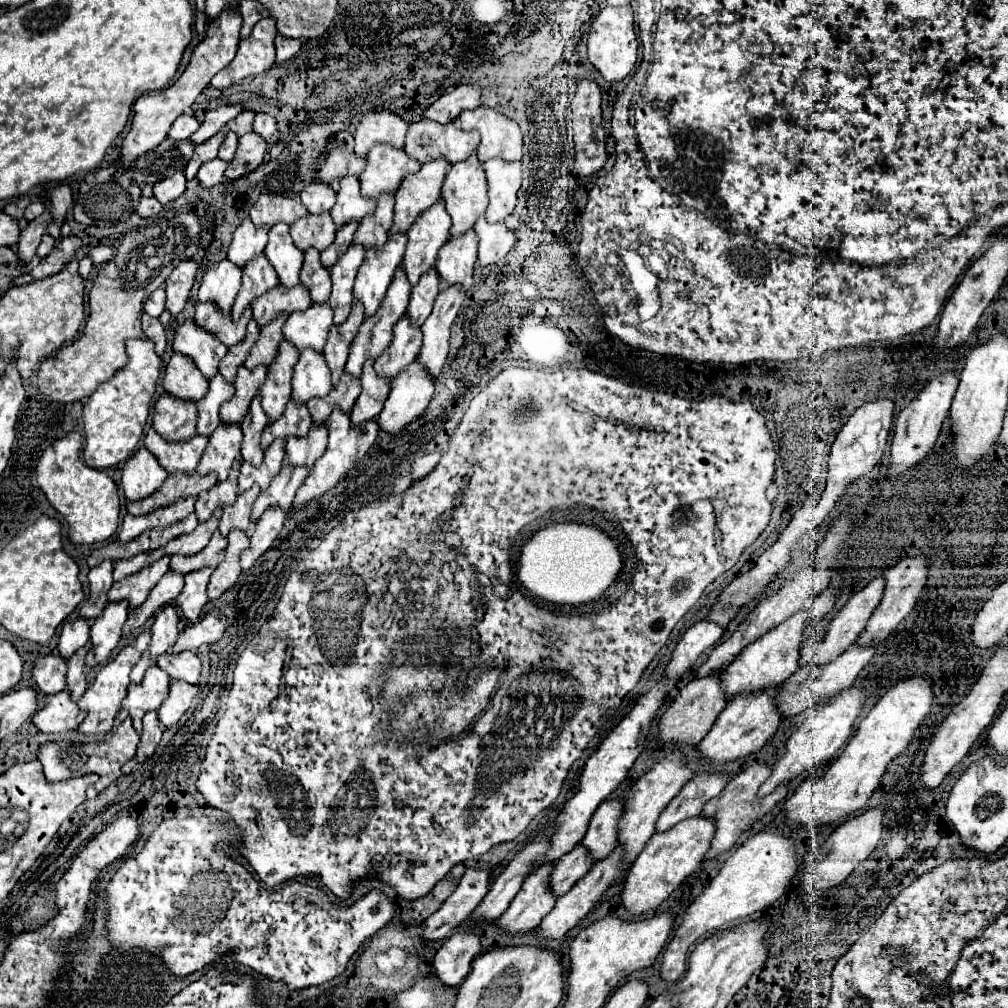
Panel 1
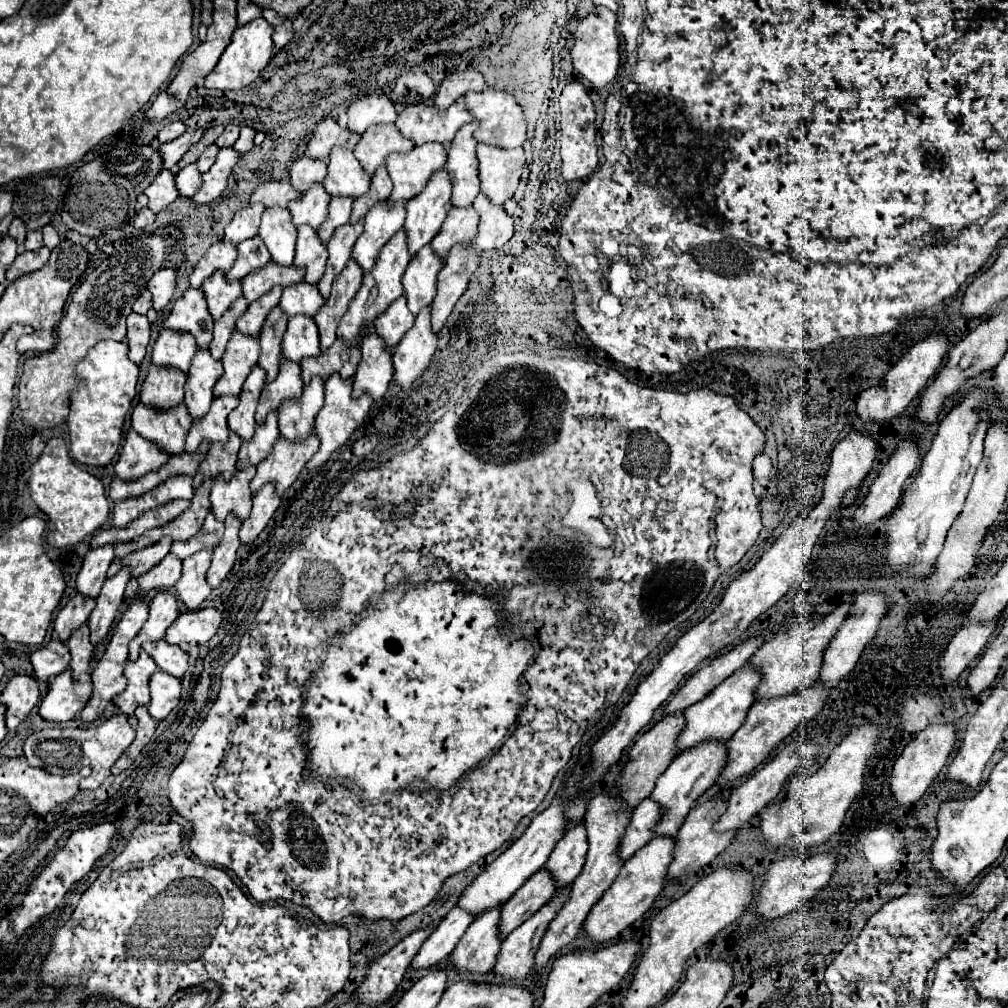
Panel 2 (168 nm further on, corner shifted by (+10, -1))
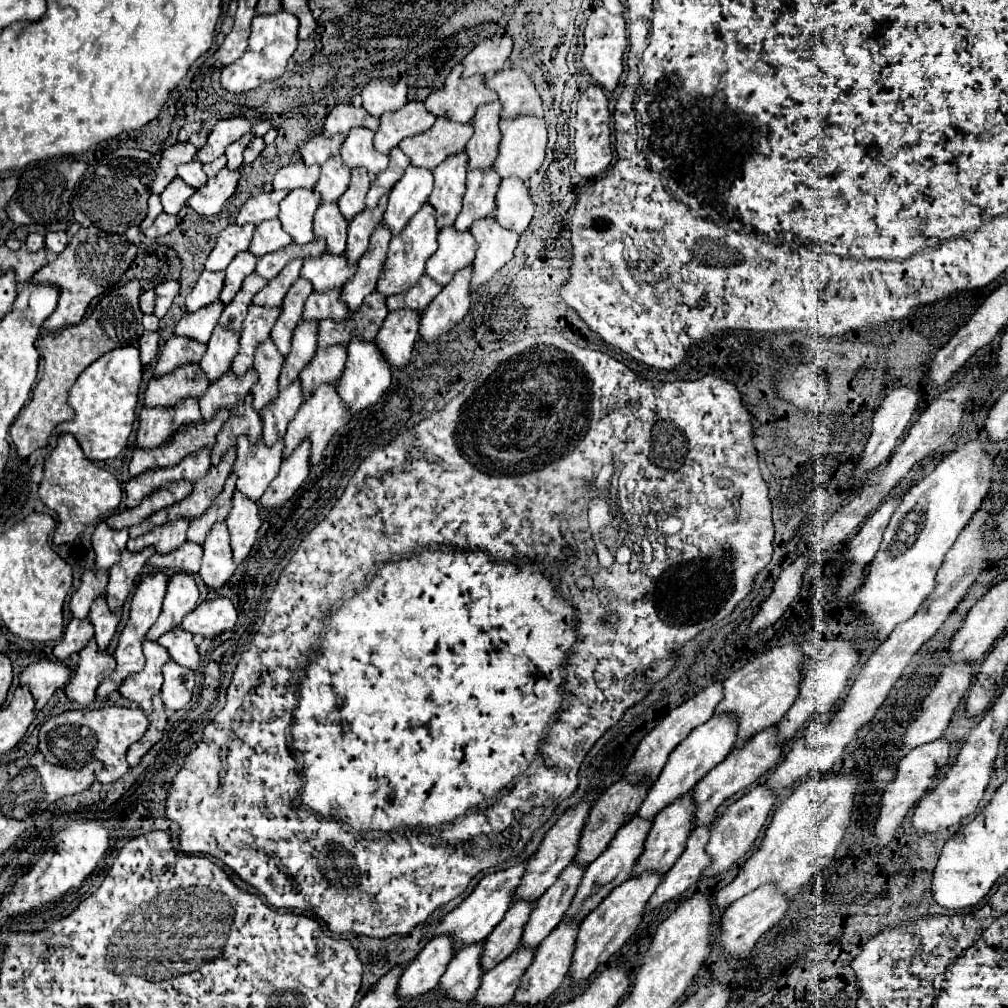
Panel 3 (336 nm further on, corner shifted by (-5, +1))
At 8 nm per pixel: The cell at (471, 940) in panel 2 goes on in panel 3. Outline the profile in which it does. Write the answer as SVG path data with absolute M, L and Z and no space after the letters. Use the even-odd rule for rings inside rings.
M485 941L483 943L469 943L467 947L461 947L455 953L455 957L447 965L447 971L439 983L441 991L447 997L465 1003L477 995L477 991L481 987L483 973L485 973L479 963L483 947L485 947Z

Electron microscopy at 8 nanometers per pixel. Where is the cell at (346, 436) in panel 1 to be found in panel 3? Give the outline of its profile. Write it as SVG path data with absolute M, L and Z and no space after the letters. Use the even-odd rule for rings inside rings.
M351 339L351 343L347 347L347 365L345 365L345 371L337 385L337 391L347 407L347 413L351 417L355 417L355 415L359 415L359 411L375 405L387 393L389 385L391 385L391 371L387 367L385 359L379 355L375 341L367 343L367 341Z

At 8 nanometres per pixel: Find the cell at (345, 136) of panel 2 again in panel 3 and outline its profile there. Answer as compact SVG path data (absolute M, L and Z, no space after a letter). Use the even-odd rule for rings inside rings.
M337 105L325 119L327 137L337 135L337 133L347 135L355 127L367 127L375 133L379 127L379 119L371 119L371 115L367 115L367 111L363 107L357 109L353 105Z

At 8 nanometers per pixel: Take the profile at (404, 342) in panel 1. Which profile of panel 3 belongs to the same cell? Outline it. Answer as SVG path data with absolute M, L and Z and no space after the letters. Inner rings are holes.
M423 275L419 279L419 283L415 287L411 287L411 291L401 293L401 295L393 295L387 299L387 309L389 311L399 311L399 309L411 309L417 313L423 313L427 309L427 305L435 299L437 293L441 293L441 285L435 283L433 279L429 279L427 275Z

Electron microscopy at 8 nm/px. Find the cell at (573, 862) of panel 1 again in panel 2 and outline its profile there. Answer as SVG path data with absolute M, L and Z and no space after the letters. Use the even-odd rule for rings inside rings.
M546 869L536 871L500 909L500 939L506 939L512 929L520 927L526 919L530 919L542 905L552 897L552 877L548 877Z

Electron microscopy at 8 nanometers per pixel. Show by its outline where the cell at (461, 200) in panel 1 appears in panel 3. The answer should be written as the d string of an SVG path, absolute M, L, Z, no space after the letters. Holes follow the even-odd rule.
M493 101L487 105L481 105L473 117L473 137L467 143L467 155L469 155L469 169L489 171L493 167L493 161L497 157L497 145L501 141L499 133L499 111L501 103Z

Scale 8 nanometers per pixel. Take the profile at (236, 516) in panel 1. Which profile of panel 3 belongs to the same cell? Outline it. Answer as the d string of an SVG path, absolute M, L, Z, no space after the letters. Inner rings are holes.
M245 437L237 439L237 461L233 473L237 475L237 489L251 501L259 501L269 483L279 473L283 461L283 441L267 447L263 441L251 445Z

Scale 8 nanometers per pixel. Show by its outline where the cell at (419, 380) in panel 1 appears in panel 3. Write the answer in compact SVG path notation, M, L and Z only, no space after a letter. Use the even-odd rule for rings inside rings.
M471 265L455 275L455 279L429 303L419 321L419 337L427 345L435 345L439 337L449 333L469 309Z

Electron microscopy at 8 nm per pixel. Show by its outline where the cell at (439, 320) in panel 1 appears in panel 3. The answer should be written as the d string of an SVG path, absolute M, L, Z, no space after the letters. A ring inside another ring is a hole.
M493 217L479 219L471 225L471 235L477 241L477 253L473 259L471 291L481 289L491 277L513 257L519 235L503 229Z

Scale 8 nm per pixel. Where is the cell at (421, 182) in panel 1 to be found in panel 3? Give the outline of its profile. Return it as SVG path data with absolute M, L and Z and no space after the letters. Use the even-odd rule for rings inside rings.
M437 119L429 131L403 139L399 147L411 159L411 165L433 171L449 155L465 151L467 141L471 139L471 131L471 125Z

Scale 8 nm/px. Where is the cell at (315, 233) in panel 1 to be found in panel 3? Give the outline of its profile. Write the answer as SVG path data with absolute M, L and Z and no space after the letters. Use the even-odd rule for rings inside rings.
M333 157L321 167L321 177L313 189L321 195L321 203L337 203L347 187L349 169L341 163L341 157Z

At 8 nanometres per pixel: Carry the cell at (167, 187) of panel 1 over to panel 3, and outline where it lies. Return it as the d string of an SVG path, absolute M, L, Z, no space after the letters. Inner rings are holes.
M175 177L167 187L165 191L159 195L161 197L161 203L163 203L163 211L169 213L169 215L177 215L179 209L187 203L187 199L195 193L193 187L189 187L187 183L183 183L183 179Z

